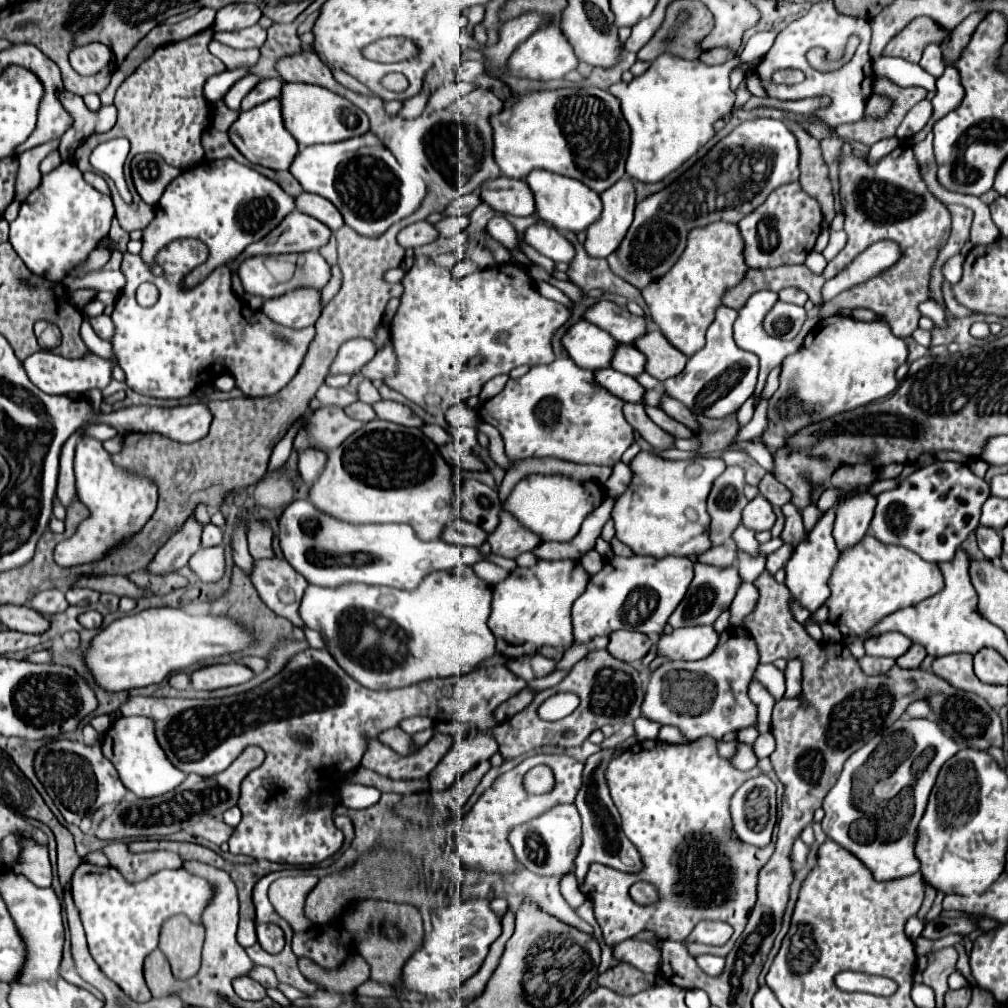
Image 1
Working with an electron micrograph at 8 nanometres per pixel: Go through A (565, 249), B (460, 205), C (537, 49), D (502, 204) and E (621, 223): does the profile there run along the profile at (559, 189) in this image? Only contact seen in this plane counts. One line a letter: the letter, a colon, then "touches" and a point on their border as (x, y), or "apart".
A: touches (552, 226)
B: apart
C: apart
D: touches (532, 195)
E: touches (599, 215)

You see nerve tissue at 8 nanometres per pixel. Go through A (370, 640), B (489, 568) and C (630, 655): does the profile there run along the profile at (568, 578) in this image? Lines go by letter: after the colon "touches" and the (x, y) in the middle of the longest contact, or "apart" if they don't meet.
A: touches (490, 614)
B: touches (502, 580)
C: apart

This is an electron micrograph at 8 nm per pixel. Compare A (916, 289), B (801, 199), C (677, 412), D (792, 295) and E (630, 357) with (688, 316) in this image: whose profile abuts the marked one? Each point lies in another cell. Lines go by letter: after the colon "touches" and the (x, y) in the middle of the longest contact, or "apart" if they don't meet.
A: touches (734, 286)
B: touches (743, 246)
C: apart
D: apart
E: apart

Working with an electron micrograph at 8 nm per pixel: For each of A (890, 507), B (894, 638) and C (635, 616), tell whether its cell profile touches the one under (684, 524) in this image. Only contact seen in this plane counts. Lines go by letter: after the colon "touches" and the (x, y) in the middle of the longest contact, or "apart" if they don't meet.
A: apart
B: apart
C: touches (661, 557)

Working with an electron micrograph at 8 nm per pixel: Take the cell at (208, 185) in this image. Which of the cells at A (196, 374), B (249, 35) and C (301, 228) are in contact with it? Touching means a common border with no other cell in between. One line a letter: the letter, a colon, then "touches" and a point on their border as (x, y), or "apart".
A: touches (167, 245)
B: apart
C: touches (261, 239)

